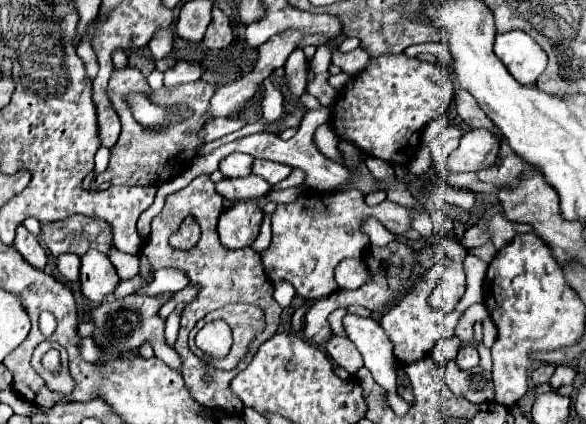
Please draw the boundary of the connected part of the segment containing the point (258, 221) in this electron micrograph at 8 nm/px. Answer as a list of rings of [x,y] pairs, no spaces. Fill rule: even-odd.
[[[240,201],[228,207],[218,221],[218,237],[226,249],[252,245],[262,225],[262,209],[252,201]]]

